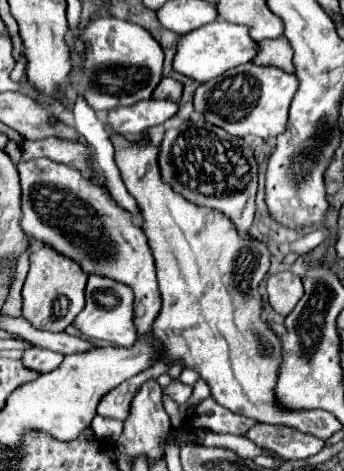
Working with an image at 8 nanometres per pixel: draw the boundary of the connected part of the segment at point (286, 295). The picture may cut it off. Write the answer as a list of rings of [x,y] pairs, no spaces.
[[[282,271],[268,277],[266,289],[268,289],[268,303],[276,313],[284,317],[292,313],[292,309],[300,301],[300,295],[304,293],[302,279],[290,271]]]

